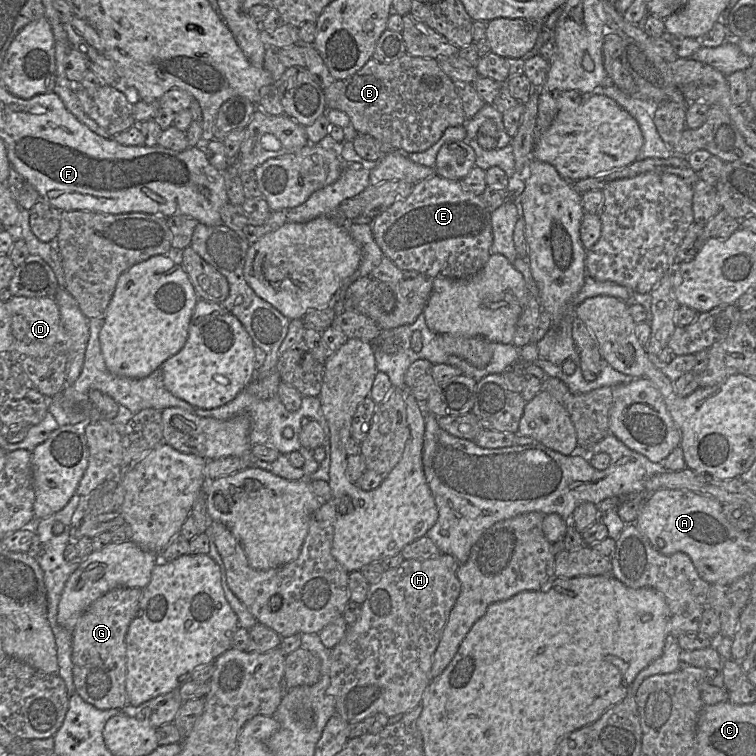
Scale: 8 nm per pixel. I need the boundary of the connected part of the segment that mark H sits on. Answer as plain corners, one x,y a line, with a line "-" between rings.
439,554
429,559
404,559
397,567
384,571
379,581
370,584
365,601
361,604
361,613
357,621
348,625
341,641
331,649
330,678
331,683
327,694
332,695
336,701
336,712
348,723
357,723
376,713
383,713
392,717
399,713
405,714
420,704
423,694
430,684
431,667
434,652
439,644
443,629
448,621
450,612
454,607
461,591
461,584
457,577
459,562
451,555

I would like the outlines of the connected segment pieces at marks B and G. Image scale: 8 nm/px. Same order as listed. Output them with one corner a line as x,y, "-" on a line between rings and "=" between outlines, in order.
407,53
390,63
370,58
356,73
335,80
323,91
327,108
346,113
354,130
389,143
407,155
427,150
448,127
464,126
466,122
453,80
432,58
=
117,587
91,604
80,617
72,635
72,672
75,691
87,703
100,710
123,709
128,705
126,693
126,634
137,613
143,589

